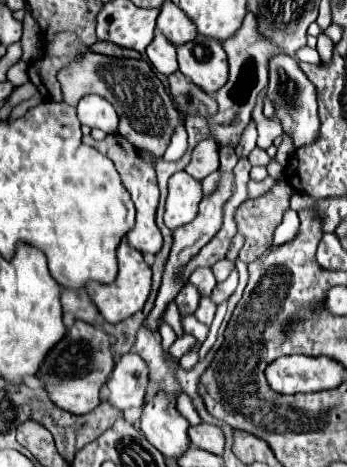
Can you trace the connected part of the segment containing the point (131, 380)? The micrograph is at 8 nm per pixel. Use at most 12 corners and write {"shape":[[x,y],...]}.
{"shape":[[136,353],[116,363],[106,387],[120,411],[144,405],[148,367]]}

